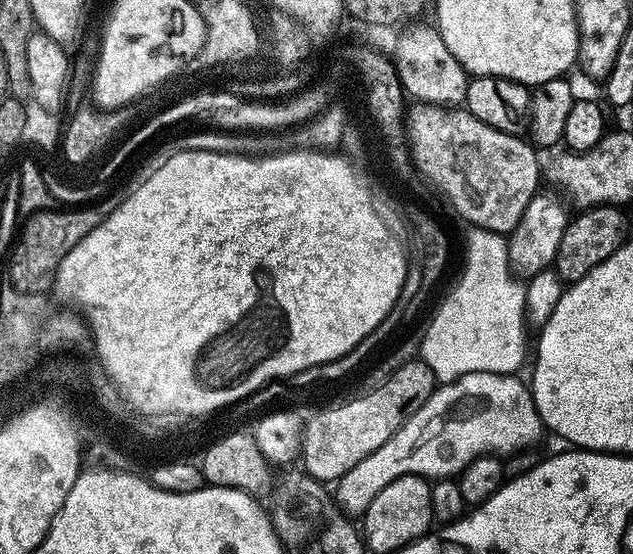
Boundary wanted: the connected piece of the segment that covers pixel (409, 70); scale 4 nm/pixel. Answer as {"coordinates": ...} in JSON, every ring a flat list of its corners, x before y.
{"coordinates":[[437,30,404,33,399,38,394,52,398,57,394,55,392,61,397,68,402,91,407,97,415,96,415,101,447,109,465,101,468,73,460,66,460,62,456,62,452,50,444,46,444,38]]}

